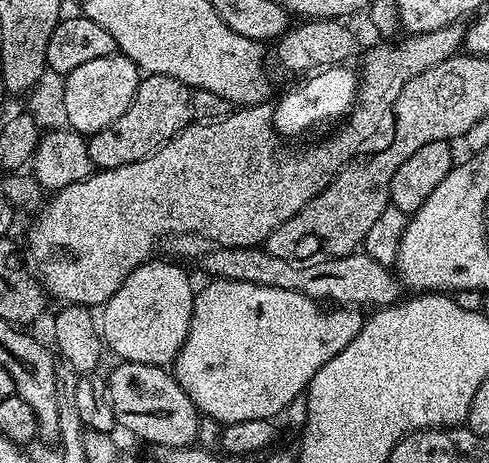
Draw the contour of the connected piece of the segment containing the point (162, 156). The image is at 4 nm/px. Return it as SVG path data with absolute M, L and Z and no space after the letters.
M455 20L452 24L446 24L437 30L407 34L394 42L379 42L383 44L373 45L363 56L363 69L358 69L358 88L350 111L347 112L342 123L338 125L340 128L336 132L331 132L328 136L321 137L316 144L307 144L304 148L294 148L291 145L294 143L285 142L284 137L276 131L272 116L272 105L267 102L252 104L232 111L231 115L225 117L224 120L209 122L208 124L192 122L187 127L182 128L170 142L161 145L156 152L152 152L145 159L129 162L125 166L92 171L87 179L78 180L69 186L58 189L52 195L55 197L52 200L50 197L34 213L33 219L35 221L32 222L31 229L27 232L27 248L25 244L25 252L29 260L29 255L31 255L32 261L30 260L30 263L33 265L34 275L37 277L40 285L54 299L56 296L57 299L63 300L59 302L62 302L64 305L82 304L84 308L95 310L106 304L109 298L113 298L113 294L117 294L117 286L121 286L121 282L125 282L125 278L129 278L129 274L133 274L133 270L137 266L141 266L145 261L152 259L156 255L155 247L162 240L171 240L174 236L200 236L201 239L208 240L208 245L220 248L253 248L262 245L269 238L269 234L273 234L273 230L277 230L277 226L281 226L281 222L289 222L289 218L293 218L293 214L297 214L297 210L301 210L301 206L305 206L314 196L321 194L321 190L325 190L325 186L329 186L329 182L333 182L335 175L351 161L353 154L357 154L357 150L361 150L361 142L365 142L365 138L369 138L369 134L373 134L373 130L377 130L377 125L380 124L381 118L385 118L385 114L389 114L389 106L393 106L393 102L397 102L397 94L401 94L401 90L411 81L411 78L425 70L429 70L437 62L447 60L450 56L456 55L463 45L463 38L466 33L467 24L463 20Z

